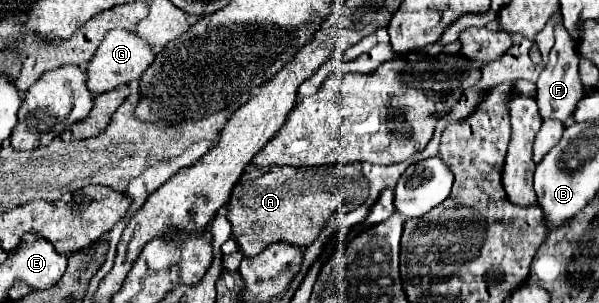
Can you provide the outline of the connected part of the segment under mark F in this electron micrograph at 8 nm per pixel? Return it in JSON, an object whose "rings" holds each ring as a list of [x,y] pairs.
{"rings":[[[555,20],[555,46],[549,54],[549,62],[545,70],[541,72],[537,80],[537,106],[541,118],[555,118],[555,120],[565,120],[577,106],[577,102],[583,98],[583,84],[577,74],[579,66],[579,56],[575,52],[575,40],[571,34],[565,30],[563,20]]]}

